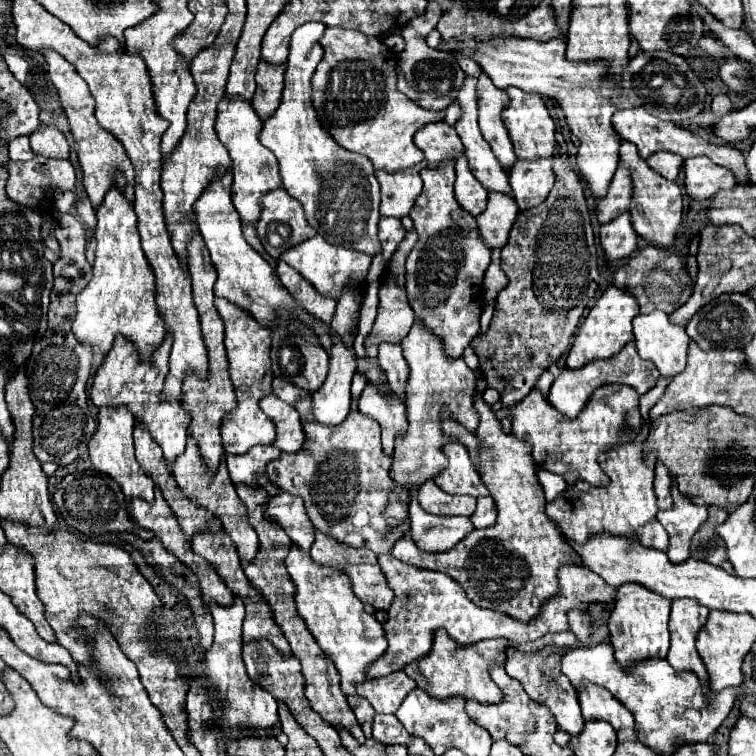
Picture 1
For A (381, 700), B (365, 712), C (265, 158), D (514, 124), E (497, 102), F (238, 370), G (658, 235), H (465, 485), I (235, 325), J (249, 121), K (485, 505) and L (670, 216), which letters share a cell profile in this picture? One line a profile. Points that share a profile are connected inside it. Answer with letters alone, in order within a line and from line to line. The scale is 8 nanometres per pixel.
A
B
C J
D
E
F I
G L
H
K

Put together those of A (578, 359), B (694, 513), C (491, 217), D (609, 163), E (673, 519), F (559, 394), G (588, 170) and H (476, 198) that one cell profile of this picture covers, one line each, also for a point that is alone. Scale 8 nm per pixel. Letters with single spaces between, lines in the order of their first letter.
A
B E
C
D G
F
H

